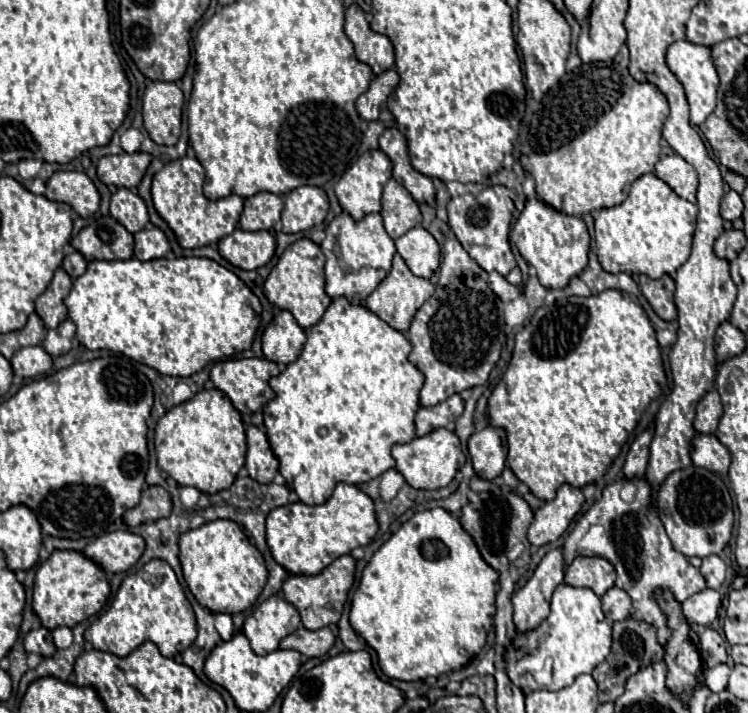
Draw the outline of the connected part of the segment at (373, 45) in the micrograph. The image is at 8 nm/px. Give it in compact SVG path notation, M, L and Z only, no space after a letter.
M358 5L346 9L346 35L354 43L356 57L368 63L374 75L390 69L394 65L394 47L386 35L374 33L366 21L364 11Z

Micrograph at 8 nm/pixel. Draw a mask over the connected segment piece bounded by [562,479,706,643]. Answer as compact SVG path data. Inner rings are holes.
M636 479L636 495L634 495L634 501L630 501L630 503L620 499L620 485L618 483L606 485L606 489L602 491L602 497L578 519L576 527L566 537L566 541L562 545L564 567L568 567L572 563L572 559L578 555L576 543L582 539L582 535L594 523L600 523L606 529L606 535L610 537L610 541L616 545L616 551L618 551L616 585L622 587L630 595L632 605L636 609L636 613L632 617L642 619L642 621L650 623L652 627L656 627L658 641L666 643L670 629L666 627L666 615L662 615L662 609L654 601L654 589L666 587L674 593L678 603L684 603L690 595L706 589L706 581L704 581L702 573L690 565L690 559L686 555L674 551L672 541L668 539L666 529L664 529L658 513L652 509L650 485L644 479Z

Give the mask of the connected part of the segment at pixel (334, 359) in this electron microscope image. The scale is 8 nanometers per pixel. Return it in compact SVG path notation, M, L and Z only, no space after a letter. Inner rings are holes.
M336 297L336 299L332 299L330 307L326 309L324 317L320 319L320 323L316 323L316 325L312 325L312 327L308 329L308 339L306 339L306 343L304 343L304 349L302 349L300 357L298 357L294 363L290 363L276 379L272 377L272 379L268 381L270 387L274 389L276 397L274 397L274 399L266 405L266 409L264 409L264 427L266 427L266 435L268 435L268 441L270 441L272 449L274 449L274 455L276 455L278 461L280 461L280 473L284 475L286 485L288 485L292 491L298 493L300 501L304 501L306 505L320 505L320 503L324 503L324 501L332 495L336 483L344 481L344 483L358 485L358 483L364 483L364 481L370 481L370 479L382 475L384 471L388 471L390 467L396 465L396 463L394 463L394 457L390 455L390 449L392 449L392 445L396 445L396 443L408 443L410 439L416 437L414 415L416 415L416 411L418 411L418 407L420 407L418 393L420 393L420 389L422 389L422 385L424 385L424 373L408 361L410 349L412 349L412 345L410 345L410 341L404 337L404 333L392 329L386 321L382 321L382 319L380 319L376 313L372 313L368 307L364 307L364 305L352 305L346 297Z

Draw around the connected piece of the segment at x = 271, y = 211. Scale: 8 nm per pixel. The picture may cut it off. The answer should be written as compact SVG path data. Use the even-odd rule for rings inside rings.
M262 191L244 201L240 227L246 231L272 229L282 213L282 197Z

